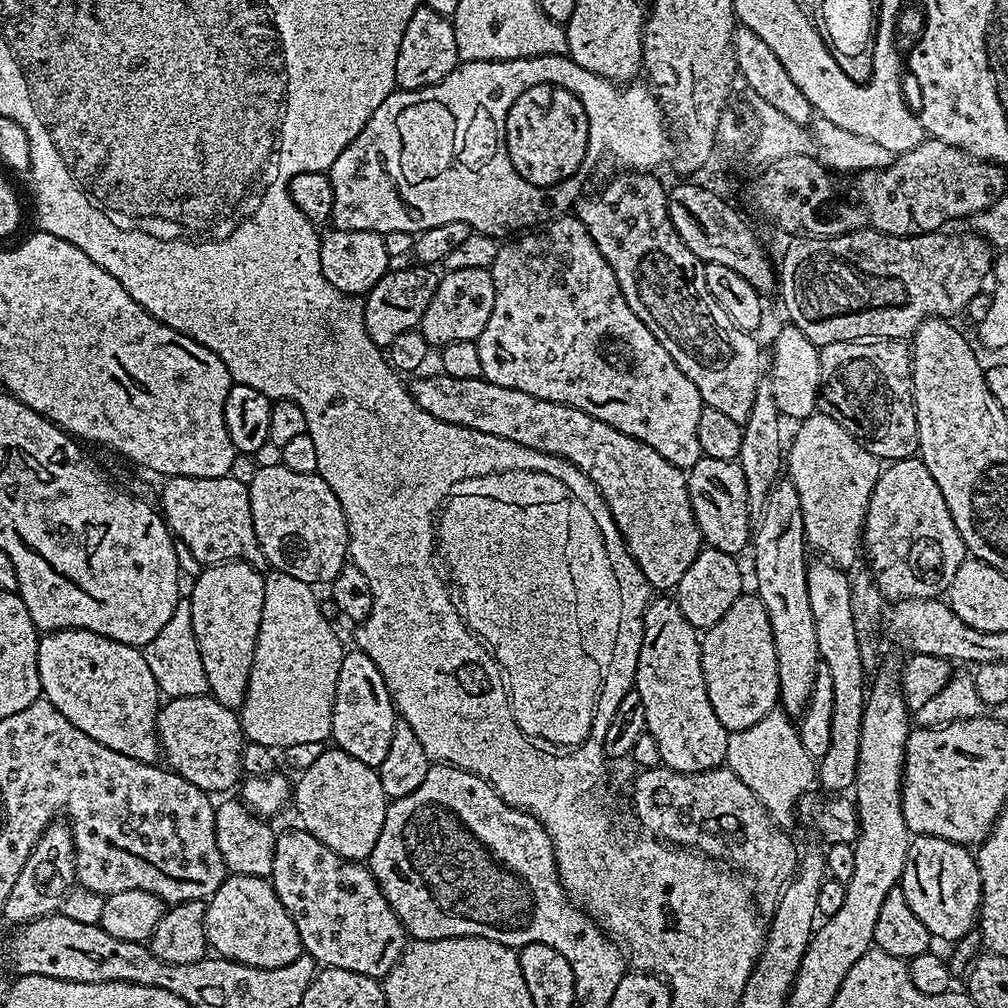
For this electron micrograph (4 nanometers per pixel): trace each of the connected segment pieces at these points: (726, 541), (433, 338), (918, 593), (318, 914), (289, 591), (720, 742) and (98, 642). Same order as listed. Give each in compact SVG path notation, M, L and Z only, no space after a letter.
M701 455L700 461L694 467L687 469L688 493L690 506L694 510L694 518L698 522L700 539L707 547L716 548L734 557L741 555L744 547L749 547L750 537L754 532L754 519L748 512L746 498L746 478L742 478L742 470L736 460L723 461L719 458L710 458Z
M470 266L469 269L445 271L434 290L434 298L430 298L430 306L426 306L426 314L422 314L419 330L429 346L475 341L482 334L482 330L486 330L486 322L490 322L490 310L494 310L494 278L489 269Z
M919 458L893 460L881 471L865 512L862 552L868 555L868 564L872 567L870 576L880 589L881 597L888 599L889 596L892 602L940 598L954 582L954 574L958 574L958 566L962 566L966 558L962 534L958 534L950 510L946 510L946 498L942 498L938 482L930 478L930 470L926 470Z
M297 830L297 832L280 832L276 838L274 866L271 874L272 889L278 894L282 906L294 918L298 926L301 949L316 961L317 965L342 970L354 970L354 974L366 974L383 978L391 972L397 960L404 955L406 933L390 902L382 894L380 885L371 871L363 863L344 860L330 846L318 842L314 834Z
M272 570L264 577L262 622L258 626L258 642L254 650L248 689L244 702L238 709L240 729L253 744L279 750L300 748L303 744L323 745L323 740L327 741L331 737L335 687L338 686L338 670L346 648L345 645L340 645L335 630L328 625L328 620L312 592L315 592L313 585L298 582L298 578L290 578L290 574Z
M653 599L644 609L642 650L638 654L634 690L642 698L644 727L647 735L652 735L652 740L656 743L656 752L660 755L659 763L676 772L705 772L721 767L728 758L730 733L722 726L722 722L718 722L718 714L714 714L714 706L710 706L710 694L706 694L706 682L700 661L700 642L697 628L683 617L675 599Z
M81 628L49 632L40 636L38 678L43 699L49 700L70 722L74 722L74 726L94 738L94 742L102 742L102 746L144 764L157 763L162 749L156 733L156 716L160 712L162 693L154 682L154 674L150 674L150 666L146 666L141 649Z

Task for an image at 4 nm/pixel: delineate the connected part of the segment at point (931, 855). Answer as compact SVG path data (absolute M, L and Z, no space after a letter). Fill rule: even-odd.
M915 835L908 844L900 887L914 914L935 939L954 942L975 927L983 884L969 847L937 836Z

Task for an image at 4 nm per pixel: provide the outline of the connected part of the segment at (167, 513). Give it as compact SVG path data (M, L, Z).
M236 474L218 478L169 476L163 481L159 511L169 532L200 563L200 566L239 562L263 569L266 561L254 534L247 483Z

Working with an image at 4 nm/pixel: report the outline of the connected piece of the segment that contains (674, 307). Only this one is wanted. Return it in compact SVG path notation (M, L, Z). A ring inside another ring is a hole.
M624 170L621 173L621 176L620 173L613 175L612 180L599 189L600 193L597 196L588 196L589 194L581 195L574 205L574 215L577 220L582 222L582 226L586 226L590 238L594 238L594 246L598 246L598 250L602 254L602 258L606 258L610 270L614 270L614 278L618 278L618 286L626 298L630 310L634 310L634 314L638 314L638 318L648 327L650 334L654 334L654 338L658 338L658 342L662 342L662 346L666 346L666 354L670 354L670 358L674 358L674 362L683 370L686 378L690 378L690 382L694 382L694 386L698 386L698 394L703 398L705 405L713 407L719 413L726 414L734 422L743 426L746 418L750 418L750 406L754 406L754 394L762 382L762 376L760 376L760 348L756 345L757 337L753 333L738 330L738 326L734 326L734 322L730 322L730 314L726 314L726 310L722 310L722 306L718 306L718 302L714 302L714 294L710 294L710 290L706 286L704 261L699 260L688 249L686 242L682 242L682 238L678 238L678 230L674 230L674 226L670 222L668 192L666 188L663 188L652 177L655 175L651 171Z

